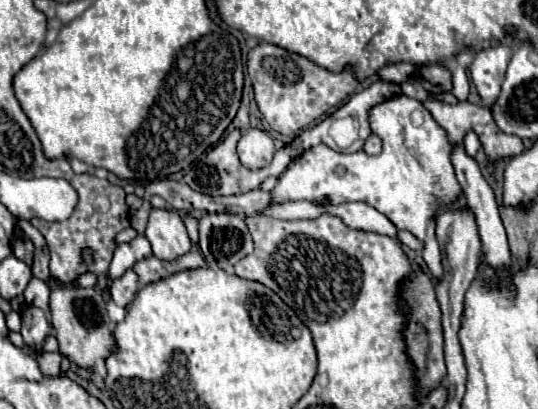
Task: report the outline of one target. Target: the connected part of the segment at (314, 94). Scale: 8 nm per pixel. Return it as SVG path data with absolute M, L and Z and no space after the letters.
M260 43L248 53L248 75L252 79L254 97L262 117L282 135L298 135L328 109L340 105L358 87L358 81L350 71L330 73L306 57L270 43Z

